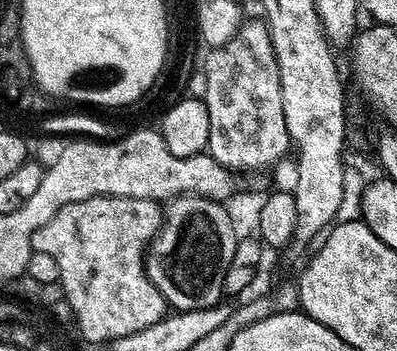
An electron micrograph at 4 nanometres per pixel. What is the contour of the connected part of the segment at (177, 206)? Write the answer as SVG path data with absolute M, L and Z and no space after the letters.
M181 194L165 203L162 227L150 241L146 252L146 274L175 311L203 310L223 301L224 272L228 272L228 264L232 264L232 252L236 252L236 244L240 241L240 234L234 231L234 222L226 208L221 202L213 202L211 198L201 198L195 194Z

